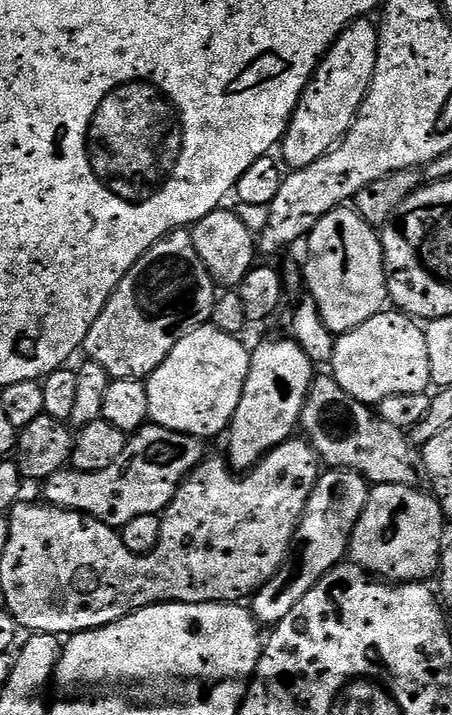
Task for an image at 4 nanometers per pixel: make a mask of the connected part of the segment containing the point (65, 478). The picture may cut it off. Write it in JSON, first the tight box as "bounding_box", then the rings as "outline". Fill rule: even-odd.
{"bounding_box":[43,422,205,530],"outline":[[[149,422],[129,439],[126,450],[122,450],[122,458],[106,466],[106,470],[55,472],[43,485],[43,499],[54,508],[92,516],[109,529],[119,530],[126,522],[142,518],[142,514],[163,513],[185,478],[205,460],[204,444],[199,436],[166,430]]]}

